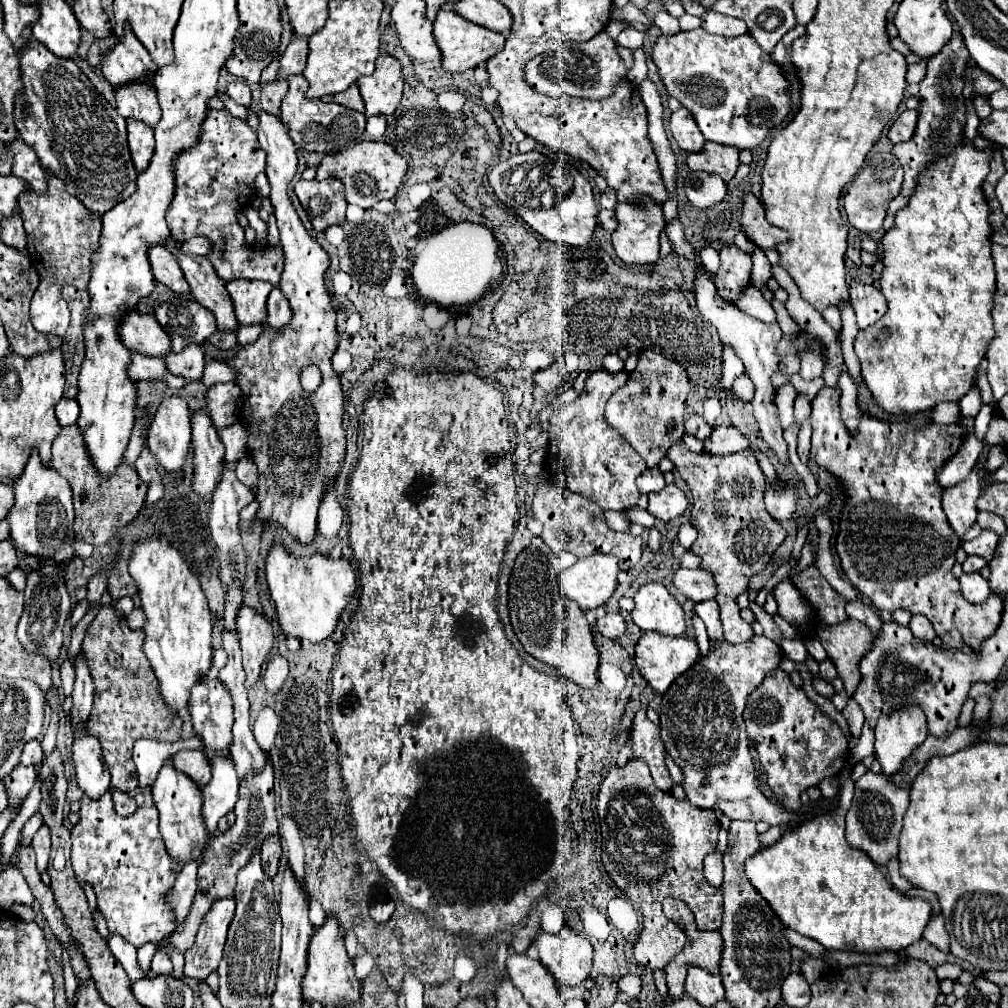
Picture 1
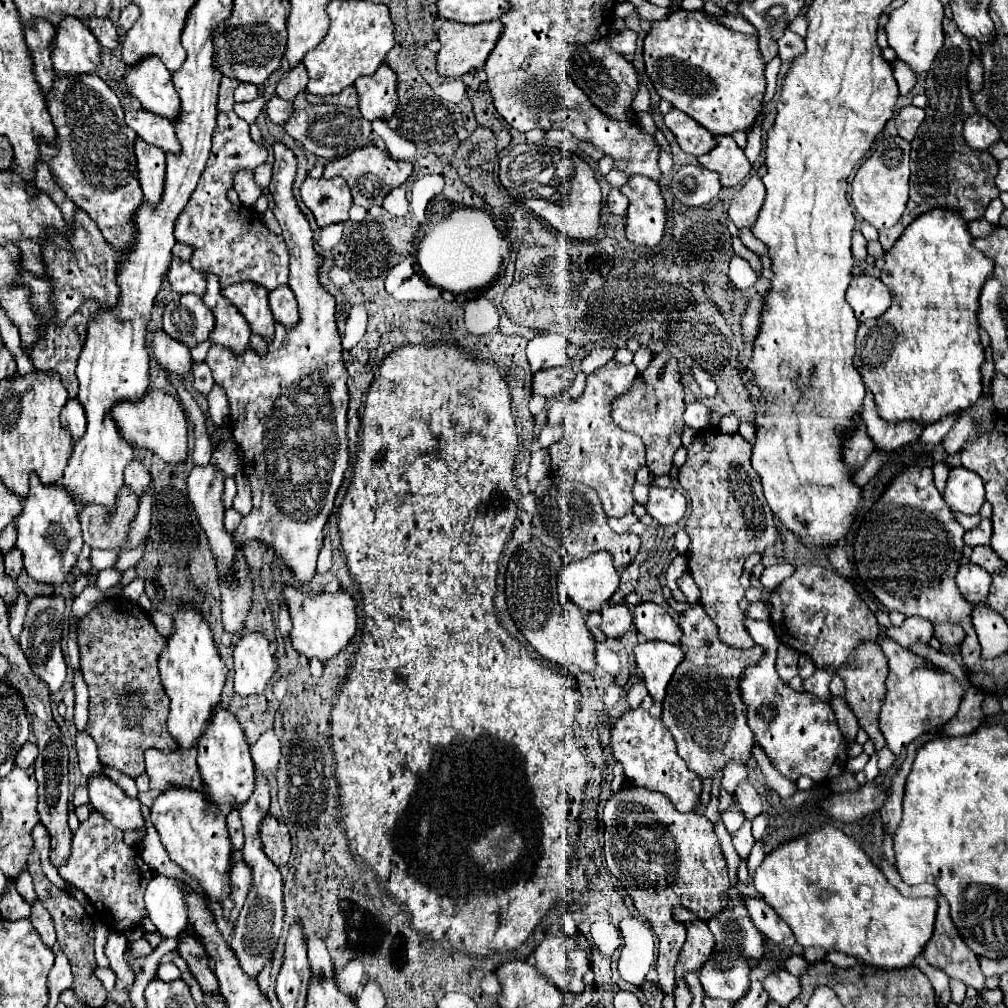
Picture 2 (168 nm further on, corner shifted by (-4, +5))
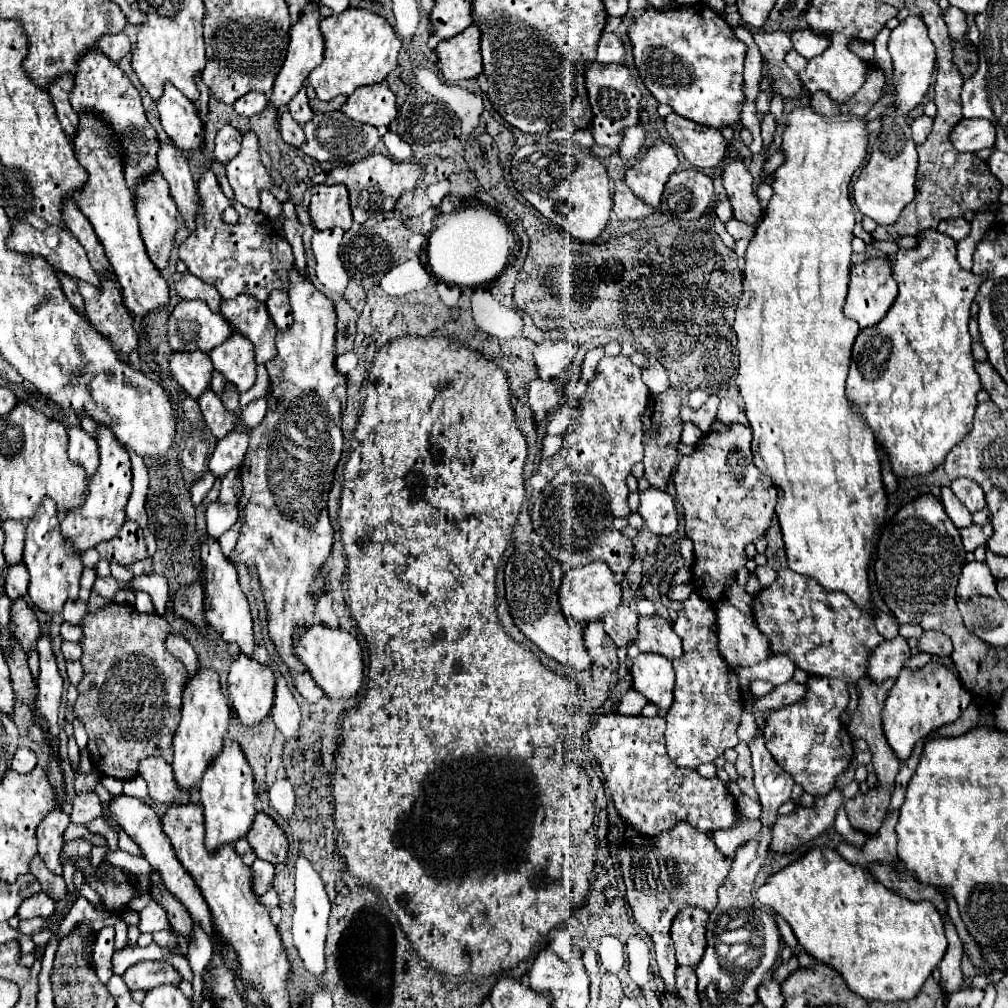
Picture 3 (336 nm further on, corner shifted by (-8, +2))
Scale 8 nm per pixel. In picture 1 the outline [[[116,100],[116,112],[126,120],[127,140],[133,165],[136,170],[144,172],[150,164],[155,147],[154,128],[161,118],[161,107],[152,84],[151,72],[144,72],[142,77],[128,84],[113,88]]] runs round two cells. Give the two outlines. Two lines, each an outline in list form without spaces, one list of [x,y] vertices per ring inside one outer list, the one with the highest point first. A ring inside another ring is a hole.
[[[151,72],[128,84],[113,88],[116,100],[116,112],[127,119],[144,121],[150,127],[156,127],[161,118],[161,107],[152,84]]]
[[[126,120],[127,140],[133,165],[144,172],[150,164],[155,147],[154,128],[144,121]]]

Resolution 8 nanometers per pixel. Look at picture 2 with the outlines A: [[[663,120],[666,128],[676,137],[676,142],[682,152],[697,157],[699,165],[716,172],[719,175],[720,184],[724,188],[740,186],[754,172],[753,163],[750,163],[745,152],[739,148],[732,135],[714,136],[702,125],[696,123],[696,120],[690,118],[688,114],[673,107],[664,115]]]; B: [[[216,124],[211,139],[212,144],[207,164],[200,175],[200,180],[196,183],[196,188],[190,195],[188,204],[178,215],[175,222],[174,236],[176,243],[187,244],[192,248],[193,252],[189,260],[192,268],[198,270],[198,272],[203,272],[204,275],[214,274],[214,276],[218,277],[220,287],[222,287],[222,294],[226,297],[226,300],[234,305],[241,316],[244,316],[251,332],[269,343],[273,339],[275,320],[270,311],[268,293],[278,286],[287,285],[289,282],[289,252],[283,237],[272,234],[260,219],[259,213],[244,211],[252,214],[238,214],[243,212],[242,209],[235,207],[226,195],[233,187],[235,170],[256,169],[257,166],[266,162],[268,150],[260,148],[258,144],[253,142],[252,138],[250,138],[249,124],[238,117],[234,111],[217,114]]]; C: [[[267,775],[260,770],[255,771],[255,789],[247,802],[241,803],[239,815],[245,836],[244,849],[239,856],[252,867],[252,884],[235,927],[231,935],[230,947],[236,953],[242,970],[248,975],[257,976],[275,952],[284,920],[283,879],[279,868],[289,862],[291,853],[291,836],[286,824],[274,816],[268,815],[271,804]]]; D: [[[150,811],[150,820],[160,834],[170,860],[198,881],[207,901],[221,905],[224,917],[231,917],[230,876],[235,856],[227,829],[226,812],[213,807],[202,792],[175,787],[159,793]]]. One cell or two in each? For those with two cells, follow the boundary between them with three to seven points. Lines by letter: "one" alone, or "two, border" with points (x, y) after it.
A: two, border (715, 136), (715, 146), (710, 151), (697, 157)
B: two, border (222, 289), (233, 283), (253, 281), (269, 290)
C: two, border (267, 813), (259, 825), (259, 838), (265, 855), (278, 869)
D: one

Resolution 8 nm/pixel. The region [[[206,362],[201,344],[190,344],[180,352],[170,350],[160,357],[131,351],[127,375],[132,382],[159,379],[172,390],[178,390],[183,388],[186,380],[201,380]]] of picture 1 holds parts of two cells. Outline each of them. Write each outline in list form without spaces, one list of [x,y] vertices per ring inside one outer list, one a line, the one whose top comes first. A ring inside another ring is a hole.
[[[190,344],[180,352],[170,350],[163,355],[163,359],[168,372],[185,381],[201,380],[207,362],[201,344]]]
[[[131,351],[131,364],[127,367],[127,375],[132,382],[159,379],[172,390],[182,389],[185,385],[184,378],[168,372],[163,356],[149,357],[142,353],[135,353],[135,351]]]

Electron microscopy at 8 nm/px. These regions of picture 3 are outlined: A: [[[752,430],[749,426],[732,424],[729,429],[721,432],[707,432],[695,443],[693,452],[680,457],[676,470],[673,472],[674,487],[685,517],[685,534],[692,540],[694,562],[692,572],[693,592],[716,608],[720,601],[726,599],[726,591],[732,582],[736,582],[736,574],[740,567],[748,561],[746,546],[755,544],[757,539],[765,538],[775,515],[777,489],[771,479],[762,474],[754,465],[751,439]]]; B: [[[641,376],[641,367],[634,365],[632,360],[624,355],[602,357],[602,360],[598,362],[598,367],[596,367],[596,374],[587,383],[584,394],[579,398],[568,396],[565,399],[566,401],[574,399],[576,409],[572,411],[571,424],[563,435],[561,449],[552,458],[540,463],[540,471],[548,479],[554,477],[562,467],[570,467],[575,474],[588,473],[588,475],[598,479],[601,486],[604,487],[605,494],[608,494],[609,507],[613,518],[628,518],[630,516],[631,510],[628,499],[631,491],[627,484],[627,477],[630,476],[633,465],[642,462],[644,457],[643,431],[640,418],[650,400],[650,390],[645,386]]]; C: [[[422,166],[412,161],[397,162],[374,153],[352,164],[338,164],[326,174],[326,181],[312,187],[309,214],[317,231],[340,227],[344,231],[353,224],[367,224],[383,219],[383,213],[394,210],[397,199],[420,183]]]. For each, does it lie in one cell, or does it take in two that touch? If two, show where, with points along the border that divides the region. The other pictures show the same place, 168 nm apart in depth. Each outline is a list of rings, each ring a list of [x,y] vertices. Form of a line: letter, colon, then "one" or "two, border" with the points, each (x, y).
A: one
B: one
C: two, border (324, 183), (341, 183), (347, 189), (349, 209), (354, 222)

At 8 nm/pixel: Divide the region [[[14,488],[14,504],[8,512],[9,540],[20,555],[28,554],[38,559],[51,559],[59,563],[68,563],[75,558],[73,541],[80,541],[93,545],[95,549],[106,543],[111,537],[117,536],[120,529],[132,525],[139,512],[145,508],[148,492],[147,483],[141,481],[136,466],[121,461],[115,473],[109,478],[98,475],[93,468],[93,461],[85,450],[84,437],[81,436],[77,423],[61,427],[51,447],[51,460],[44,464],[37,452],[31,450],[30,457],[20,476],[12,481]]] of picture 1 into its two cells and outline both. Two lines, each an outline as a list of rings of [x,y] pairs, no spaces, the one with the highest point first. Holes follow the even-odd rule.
[[[77,423],[61,427],[51,447],[49,464],[68,480],[72,488],[75,514],[72,529],[76,539],[93,545],[95,549],[117,536],[120,529],[132,525],[139,512],[145,508],[148,485],[141,481],[136,466],[128,465],[123,460],[109,478],[98,475],[85,450],[84,437]]]
[[[31,450],[30,457],[25,465],[24,471],[20,476],[12,481],[14,488],[14,504],[8,512],[7,519],[9,524],[9,540],[13,543],[16,551],[20,555],[28,554],[38,559],[51,559],[59,563],[68,563],[75,558],[73,541],[76,536],[73,532],[72,525],[74,522],[73,493],[68,484],[68,480],[61,477],[57,469],[51,464],[44,464],[37,452]]]

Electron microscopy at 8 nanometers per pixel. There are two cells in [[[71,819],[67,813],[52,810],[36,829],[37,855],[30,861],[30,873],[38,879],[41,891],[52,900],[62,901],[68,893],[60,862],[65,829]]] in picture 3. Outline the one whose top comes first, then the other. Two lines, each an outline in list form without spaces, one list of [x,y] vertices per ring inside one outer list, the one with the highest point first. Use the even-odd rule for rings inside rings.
[[[52,810],[36,829],[37,854],[54,875],[62,876],[63,864],[60,862],[65,829],[71,819],[67,813]]]
[[[38,854],[31,859],[29,868],[30,873],[40,882],[43,893],[48,894],[56,902],[62,901],[66,897],[68,891],[66,891],[67,886],[64,877],[52,874]]]

